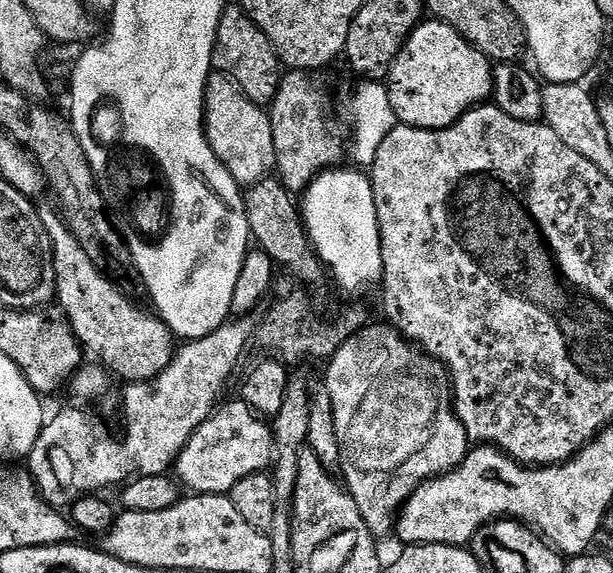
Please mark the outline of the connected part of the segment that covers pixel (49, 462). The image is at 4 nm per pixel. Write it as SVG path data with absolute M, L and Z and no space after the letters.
M252 316L230 319L211 335L191 341L174 352L172 363L152 381L135 381L125 388L125 437L117 438L105 425L100 425L89 413L81 409L65 409L48 418L41 426L41 434L27 458L28 472L33 478L41 498L54 509L64 510L72 506L82 495L93 495L105 491L108 485L121 487L136 477L164 477L177 464L177 456L195 435L207 418L218 408L221 392L233 377L241 356L249 341L255 337L255 321Z

